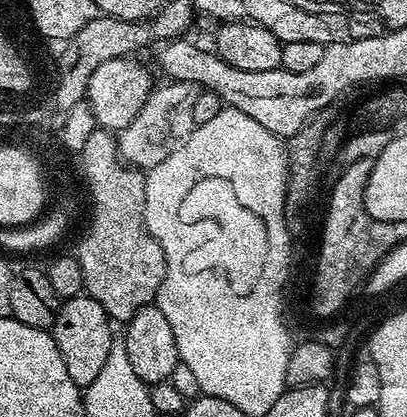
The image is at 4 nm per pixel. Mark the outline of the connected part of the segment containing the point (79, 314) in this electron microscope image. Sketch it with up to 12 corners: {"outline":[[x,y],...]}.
{"outline":[[98,300],[61,301],[50,333],[76,386],[112,354],[113,323]]}

